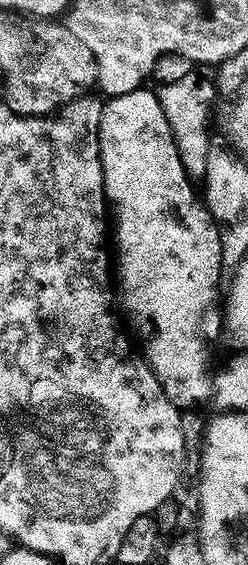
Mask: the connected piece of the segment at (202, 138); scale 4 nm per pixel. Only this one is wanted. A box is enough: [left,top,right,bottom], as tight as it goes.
[159,74,217,181]

